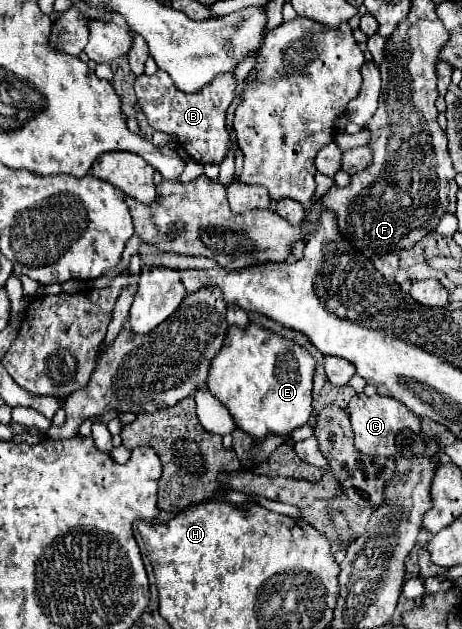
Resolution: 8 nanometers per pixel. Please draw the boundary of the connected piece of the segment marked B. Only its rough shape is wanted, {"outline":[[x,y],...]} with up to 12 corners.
{"outline":[[163,70],[135,80],[155,130],[177,136],[195,162],[229,152],[225,116],[231,70],[198,93],[175,88]]}

